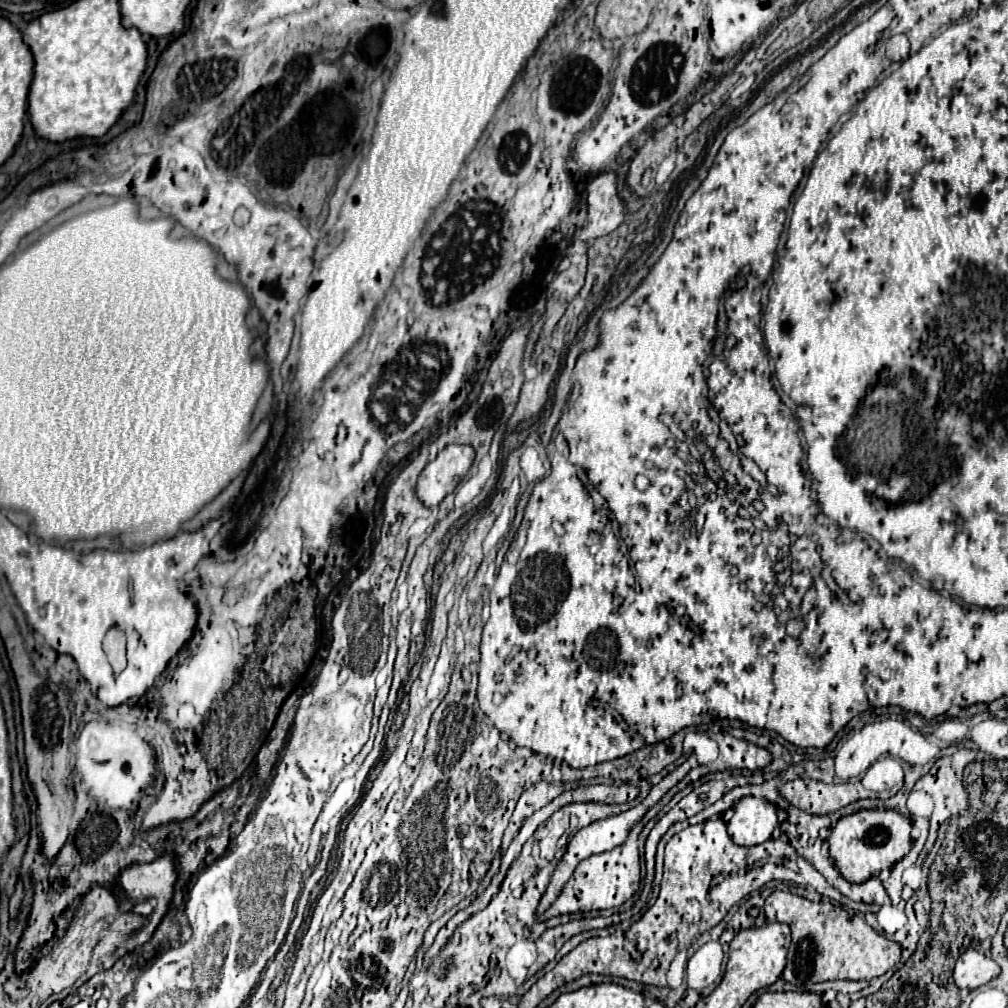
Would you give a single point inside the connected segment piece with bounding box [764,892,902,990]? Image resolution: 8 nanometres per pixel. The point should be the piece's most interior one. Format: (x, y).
(828, 943)

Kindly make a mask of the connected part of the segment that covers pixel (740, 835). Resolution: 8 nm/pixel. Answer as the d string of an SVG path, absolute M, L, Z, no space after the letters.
M748 796L748 798L738 800L738 804L734 806L734 816L728 822L728 834L738 846L756 846L756 844L762 844L762 842L770 840L776 826L778 826L776 806L768 800L764 800L764 798Z

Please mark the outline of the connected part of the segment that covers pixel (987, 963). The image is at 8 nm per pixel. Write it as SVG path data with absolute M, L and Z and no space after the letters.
M964 952L954 968L954 982L960 990L976 990L992 982L1000 974L1000 966L980 952Z

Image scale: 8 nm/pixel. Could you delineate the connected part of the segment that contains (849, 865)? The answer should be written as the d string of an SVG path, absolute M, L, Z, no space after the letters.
M890 808L860 810L852 816L840 818L838 824L830 830L828 836L830 856L834 858L836 868L848 882L860 884L866 882L870 876L878 876L882 870L892 868L910 852L912 846L910 830L912 822L896 810Z

